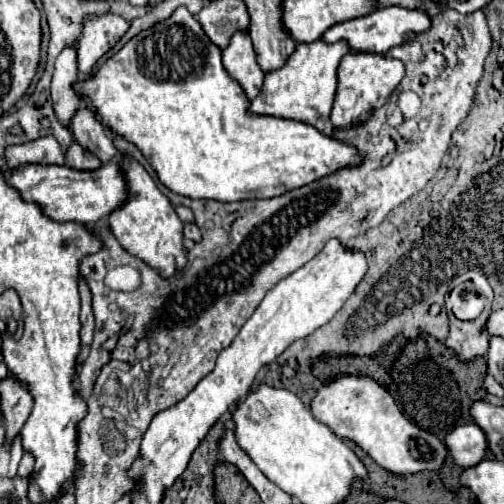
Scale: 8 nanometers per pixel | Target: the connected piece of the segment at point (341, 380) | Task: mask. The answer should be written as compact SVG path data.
M339 375L329 383L323 383L311 401L311 413L335 435L351 439L363 451L367 451L377 465L397 475L439 471L447 455L445 445L435 435L405 419L393 397L367 375Z

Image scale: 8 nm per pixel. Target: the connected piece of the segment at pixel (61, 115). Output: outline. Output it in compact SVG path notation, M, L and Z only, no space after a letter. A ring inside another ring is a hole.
M67 45L55 61L55 73L53 73L53 83L51 83L53 107L57 113L57 119L63 125L69 125L73 113L81 107L81 95L73 89L77 81L79 81L77 47Z

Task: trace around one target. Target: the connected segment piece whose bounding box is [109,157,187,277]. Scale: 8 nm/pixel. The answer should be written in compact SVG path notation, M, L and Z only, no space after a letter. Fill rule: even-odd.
M125 157L123 161L123 173L127 179L127 201L117 207L109 215L109 227L117 241L133 255L141 257L145 263L149 263L153 269L157 269L161 275L169 277L175 271L183 269L187 263L185 247L183 247L183 221L177 217L173 205L169 199L157 189L155 181L149 177L149 173L135 161L133 157Z

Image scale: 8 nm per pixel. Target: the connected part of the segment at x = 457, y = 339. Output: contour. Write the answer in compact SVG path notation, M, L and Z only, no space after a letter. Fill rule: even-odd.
M487 305L487 311L483 311L475 321L463 323L455 319L451 311L449 315L449 337L445 339L445 345L451 347L461 361L471 361L477 355L485 355L489 347L489 335L485 333L485 321L491 315L491 307Z

